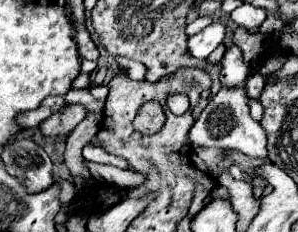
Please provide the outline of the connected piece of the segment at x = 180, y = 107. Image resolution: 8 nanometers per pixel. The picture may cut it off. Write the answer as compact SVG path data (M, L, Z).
M178 93L167 97L166 104L169 110L177 116L184 114L190 107L189 99L186 94Z

